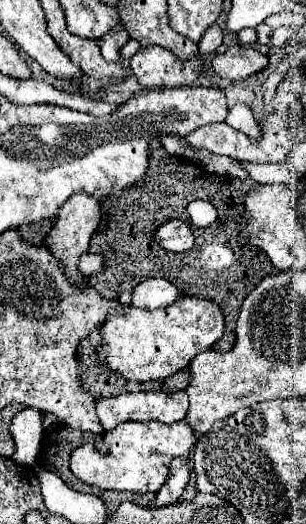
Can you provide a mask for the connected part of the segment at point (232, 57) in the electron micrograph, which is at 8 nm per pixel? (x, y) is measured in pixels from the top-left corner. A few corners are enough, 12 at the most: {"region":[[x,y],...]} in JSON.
{"region":[[231,46],[213,58],[221,78],[245,80],[267,66],[267,56]]}

